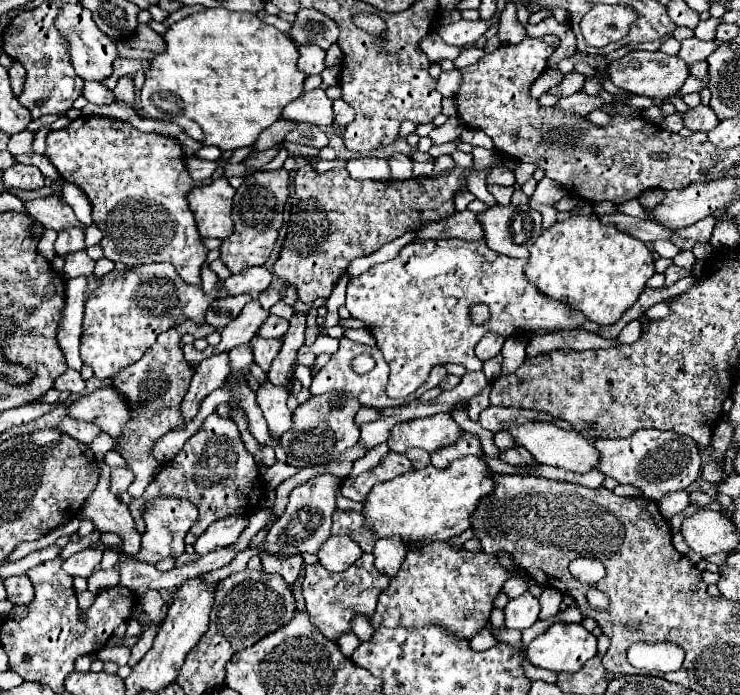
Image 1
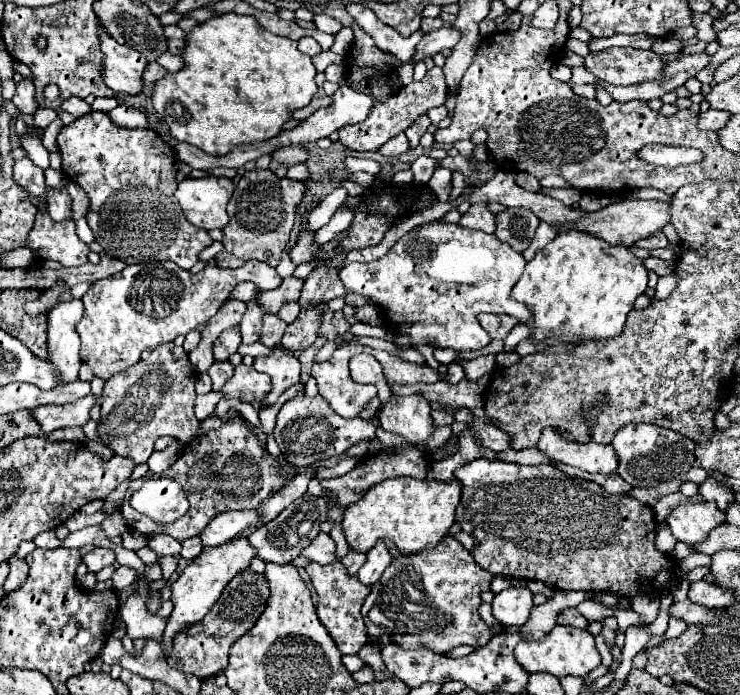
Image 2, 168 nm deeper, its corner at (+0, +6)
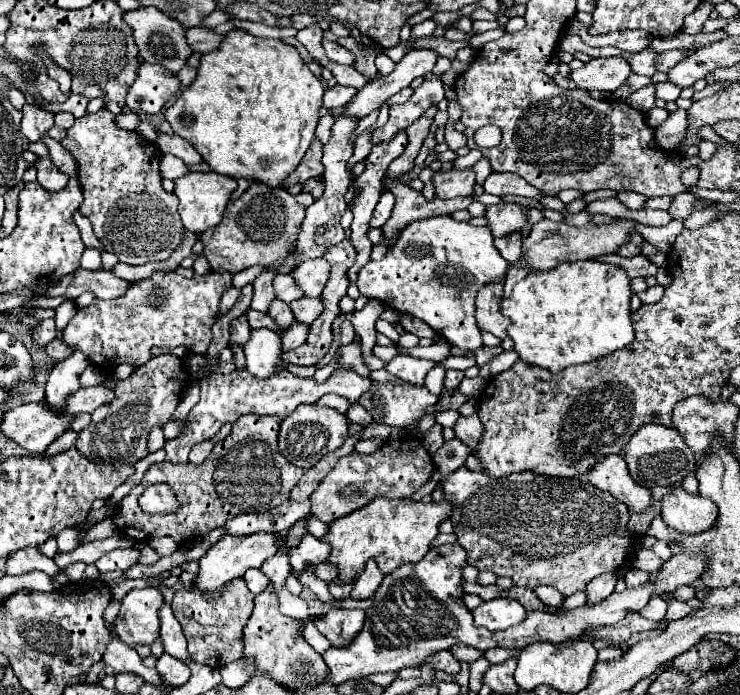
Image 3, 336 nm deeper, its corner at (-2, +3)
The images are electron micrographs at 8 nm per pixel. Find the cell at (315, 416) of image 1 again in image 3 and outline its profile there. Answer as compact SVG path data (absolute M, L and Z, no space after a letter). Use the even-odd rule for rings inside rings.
M299 404L295 412L281 422L279 430L279 452L295 466L307 470L315 466L325 452L333 452L343 446L343 442L349 436L349 424L345 420L345 414L339 414L333 408L317 406L317 404Z

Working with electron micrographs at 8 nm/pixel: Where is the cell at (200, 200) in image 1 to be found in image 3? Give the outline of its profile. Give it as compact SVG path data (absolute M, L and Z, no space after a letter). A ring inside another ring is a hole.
M191 172L183 178L177 178L173 192L179 198L179 216L183 220L183 226L195 234L203 234L205 230L219 226L223 220L225 206L229 204L235 188L237 188L235 178L223 176L217 172L207 172L207 174L205 172Z

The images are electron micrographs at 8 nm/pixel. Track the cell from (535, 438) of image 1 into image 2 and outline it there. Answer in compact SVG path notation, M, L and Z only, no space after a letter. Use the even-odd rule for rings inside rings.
M551 427L543 431L537 449L555 461L567 463L571 467L579 467L587 473L601 473L607 477L617 473L617 465L619 465L617 453L611 445L569 443Z

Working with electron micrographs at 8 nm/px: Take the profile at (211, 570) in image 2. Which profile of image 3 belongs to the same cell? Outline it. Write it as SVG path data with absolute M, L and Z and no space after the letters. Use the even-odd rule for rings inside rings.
M257 532L251 536L227 536L225 534L199 560L201 570L195 578L195 588L201 592L219 592L229 580L243 576L247 568L261 568L261 564L267 558L275 556L275 552L277 552L275 534L265 534L265 532Z

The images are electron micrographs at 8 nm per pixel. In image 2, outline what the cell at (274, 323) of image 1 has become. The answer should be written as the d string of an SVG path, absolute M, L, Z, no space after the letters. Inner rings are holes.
M297 301L295 303L285 303L281 309L279 309L279 317L285 321L285 323L293 323L295 319L297 319L297 315L299 315L299 311L301 311L301 307L297 305Z

